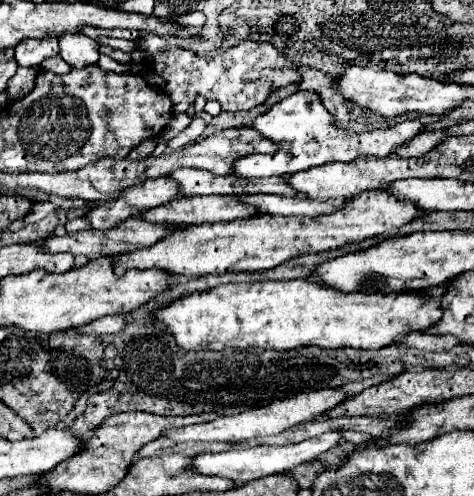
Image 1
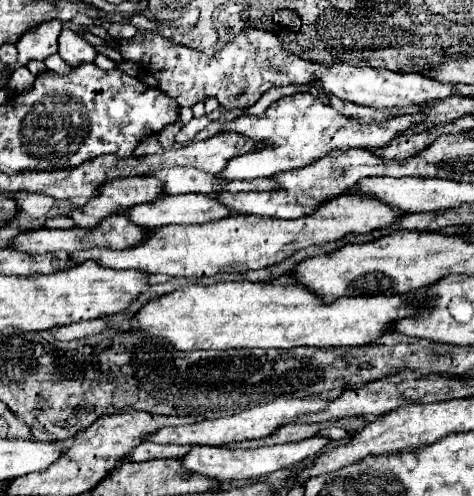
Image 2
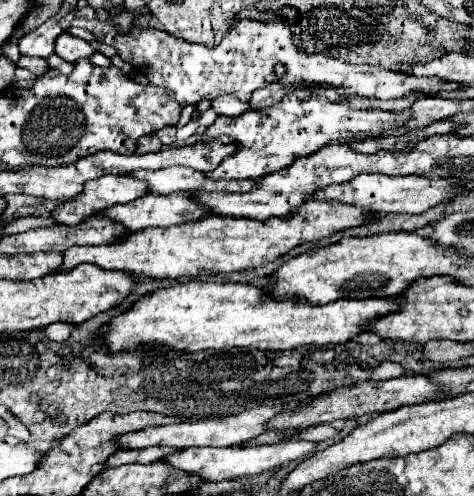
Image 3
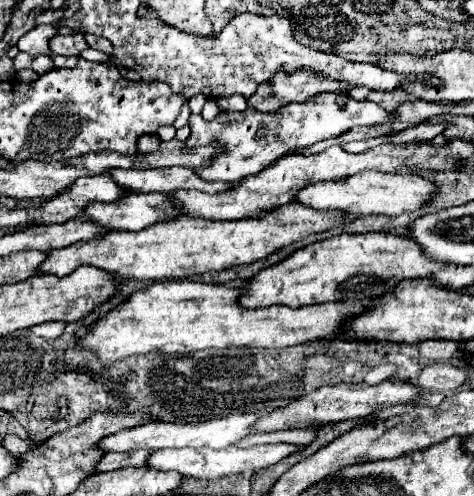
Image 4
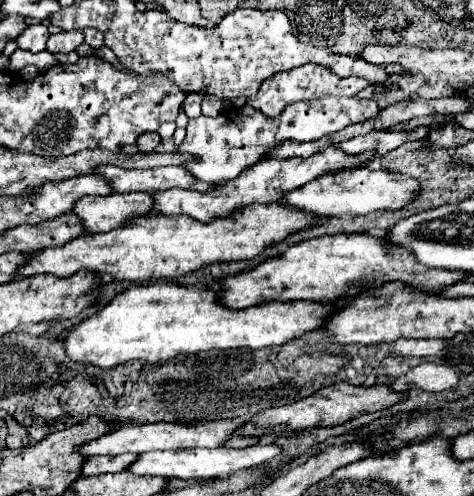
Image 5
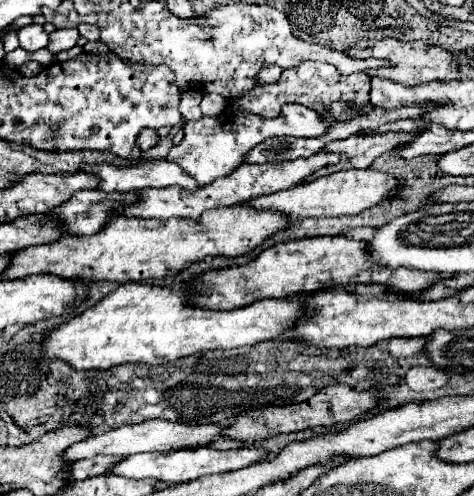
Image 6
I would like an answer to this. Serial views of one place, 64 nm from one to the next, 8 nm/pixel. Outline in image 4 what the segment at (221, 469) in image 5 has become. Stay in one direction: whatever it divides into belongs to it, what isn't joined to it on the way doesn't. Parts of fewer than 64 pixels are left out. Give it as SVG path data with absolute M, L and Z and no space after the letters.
M266 444L266 446L252 446L246 450L240 450L236 446L228 446L224 450L212 450L212 448L180 448L180 450L156 450L148 466L156 470L176 470L182 476L192 476L200 480L218 480L226 476L236 476L236 474L246 474L246 472L258 472L264 470L272 464L278 464L286 456L302 452L304 446L294 446L294 444Z

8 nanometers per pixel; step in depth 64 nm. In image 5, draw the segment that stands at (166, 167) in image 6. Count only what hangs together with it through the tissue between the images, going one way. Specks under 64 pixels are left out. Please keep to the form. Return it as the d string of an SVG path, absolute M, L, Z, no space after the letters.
M102 166L102 176L110 182L114 192L160 192L170 188L208 192L214 186L198 182L184 166L164 166L150 170L124 170L118 166Z

